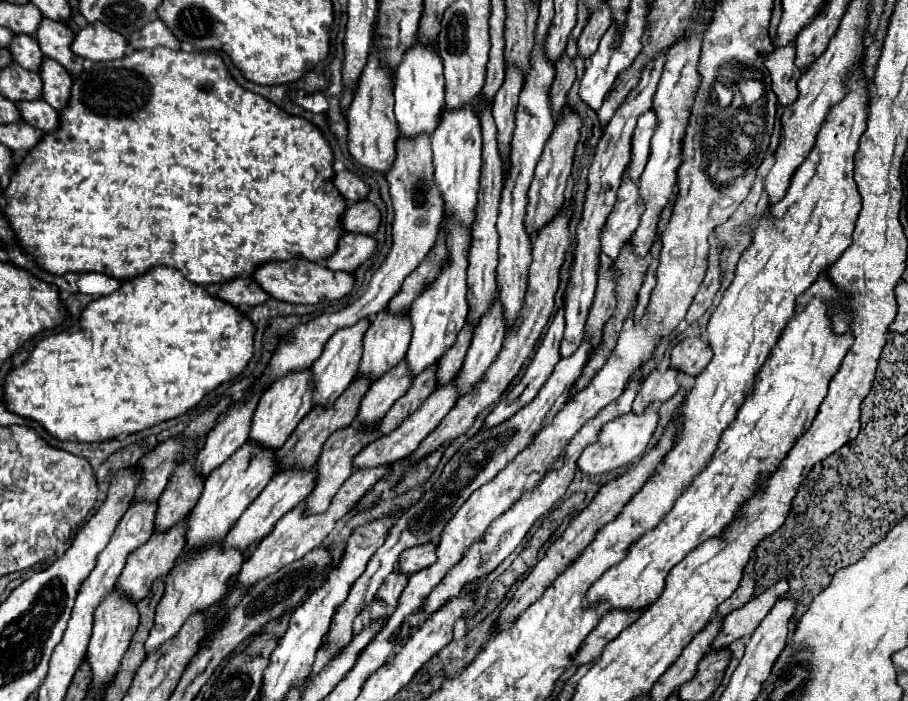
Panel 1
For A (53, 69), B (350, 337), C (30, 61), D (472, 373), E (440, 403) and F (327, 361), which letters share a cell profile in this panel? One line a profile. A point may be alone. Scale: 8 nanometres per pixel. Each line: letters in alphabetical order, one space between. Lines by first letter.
A
B F
C
D
E

